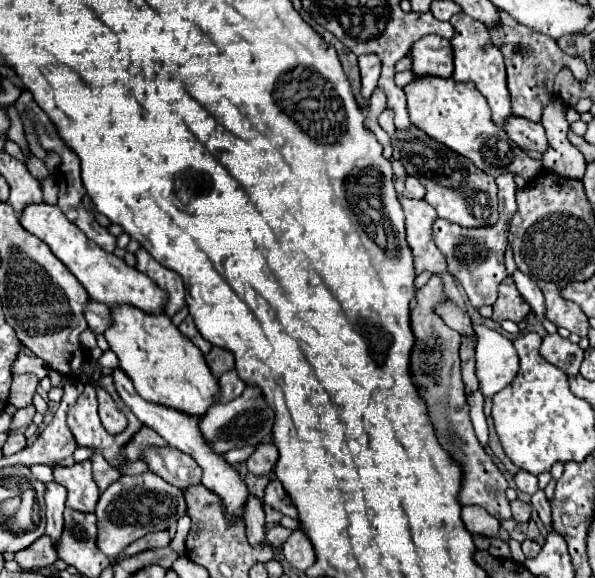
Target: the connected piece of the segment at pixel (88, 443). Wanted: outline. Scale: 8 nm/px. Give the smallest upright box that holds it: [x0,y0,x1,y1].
[68,376,142,468]

